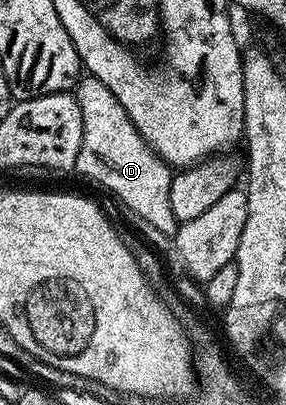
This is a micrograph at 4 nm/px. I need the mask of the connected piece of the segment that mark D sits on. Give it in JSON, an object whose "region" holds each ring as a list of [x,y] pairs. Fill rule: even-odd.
{"region":[[[89,74],[83,75],[76,85],[76,95],[82,119],[80,154],[74,163],[76,172],[119,196],[123,206],[131,208],[135,217],[144,218],[162,234],[173,237],[179,222],[172,214],[172,202],[168,202],[171,165],[146,145],[124,106],[116,102],[116,94],[112,94],[104,82]]]}

